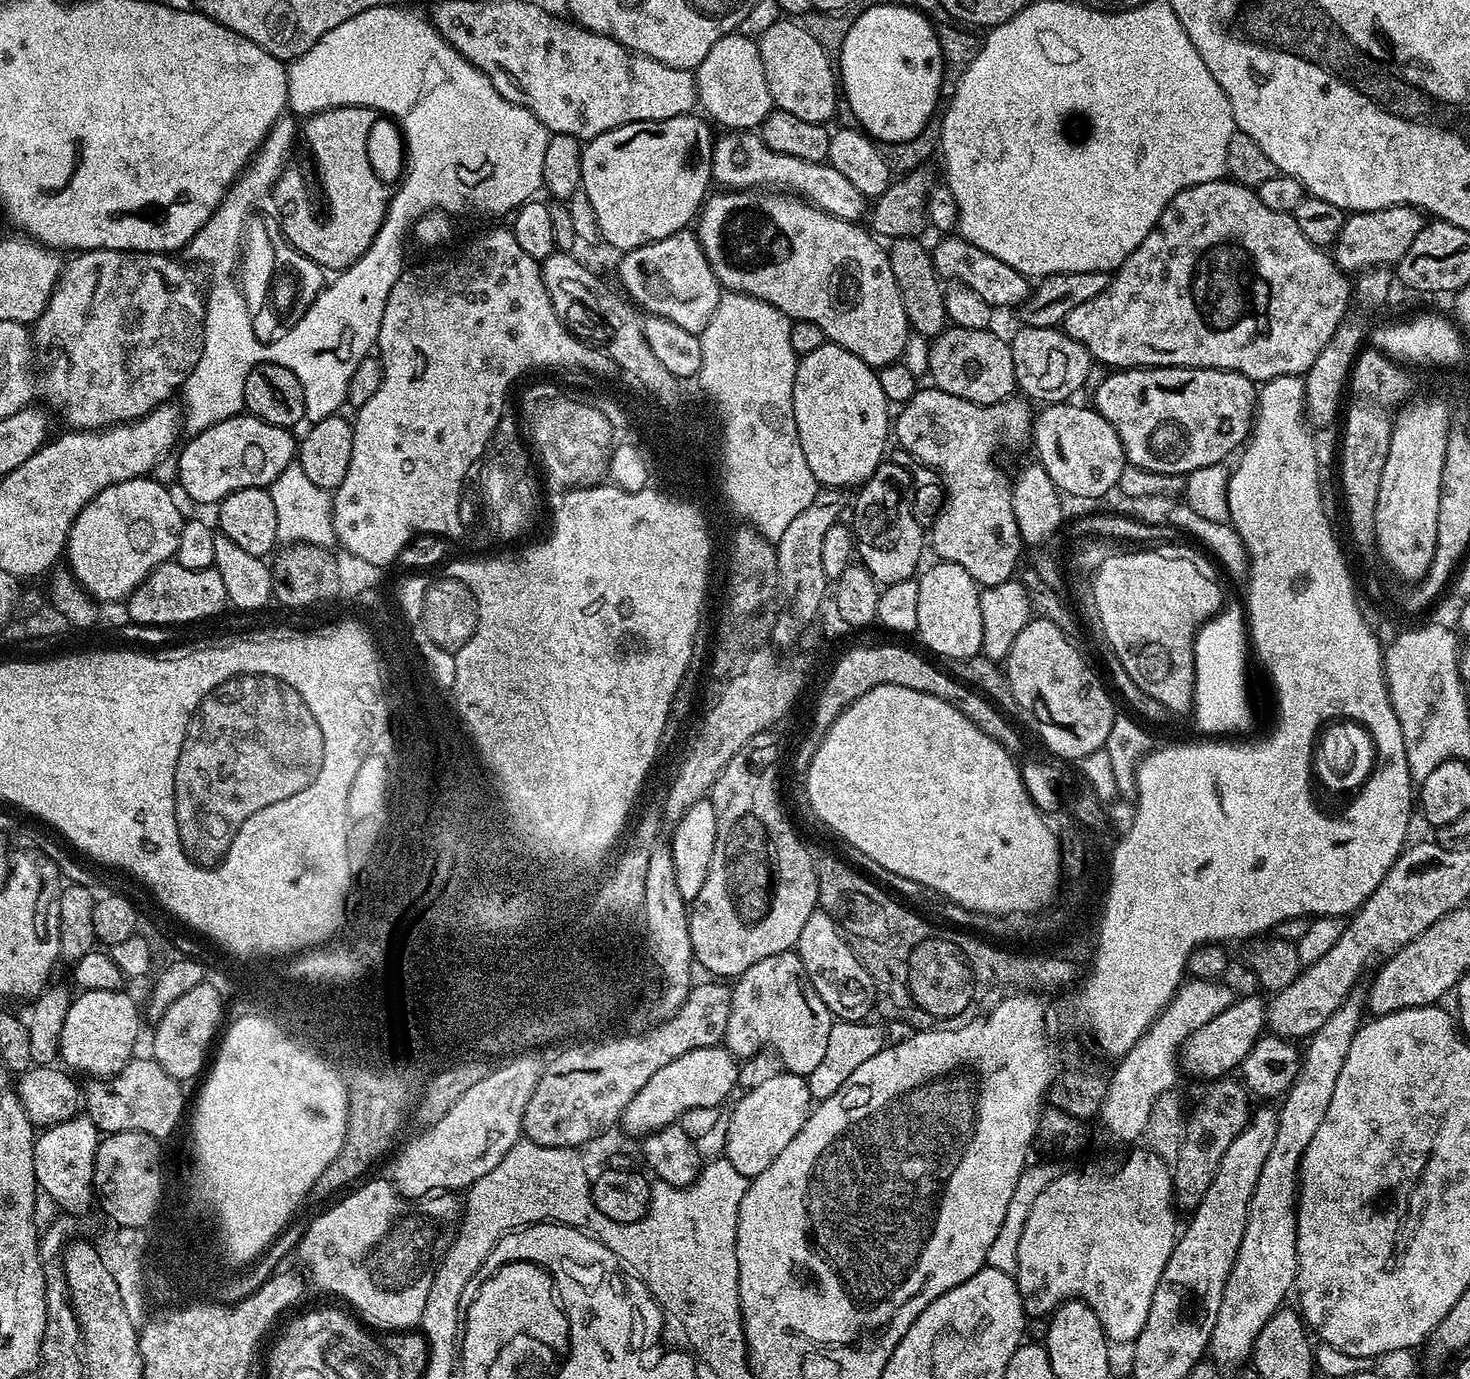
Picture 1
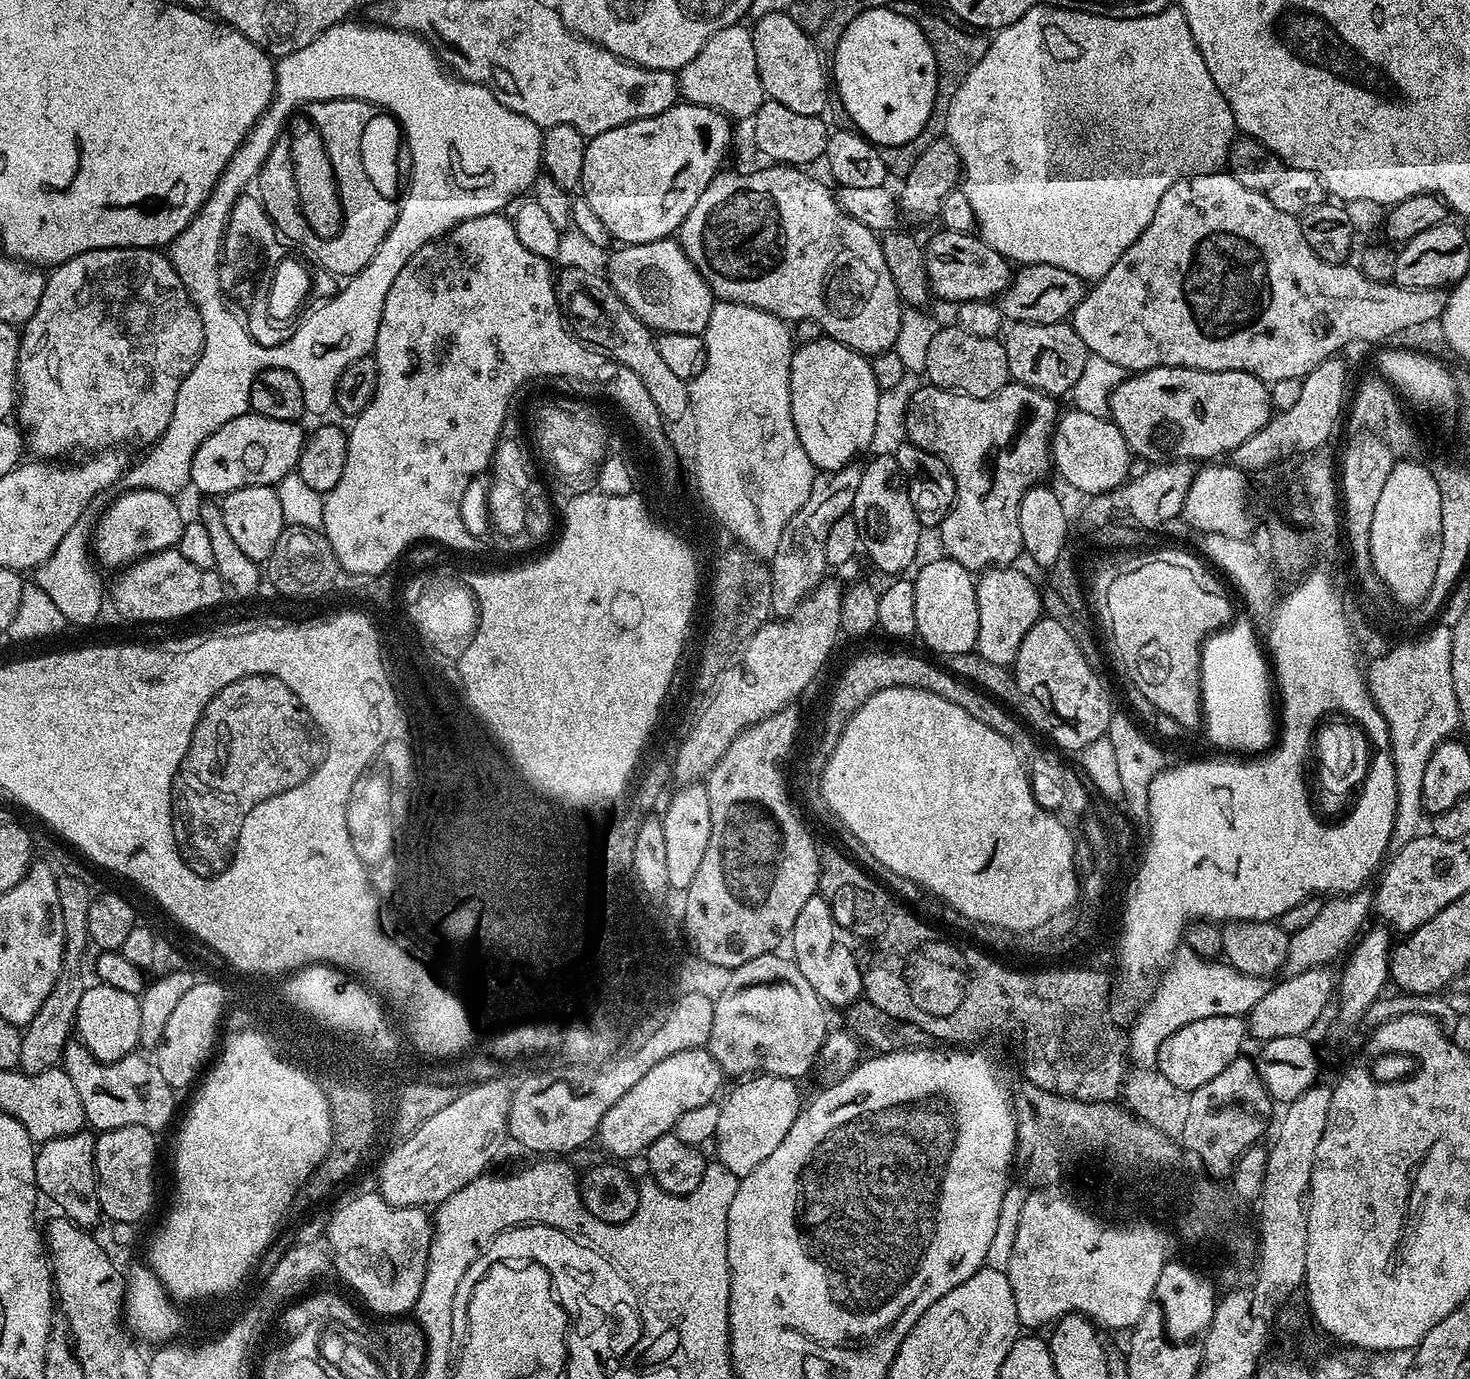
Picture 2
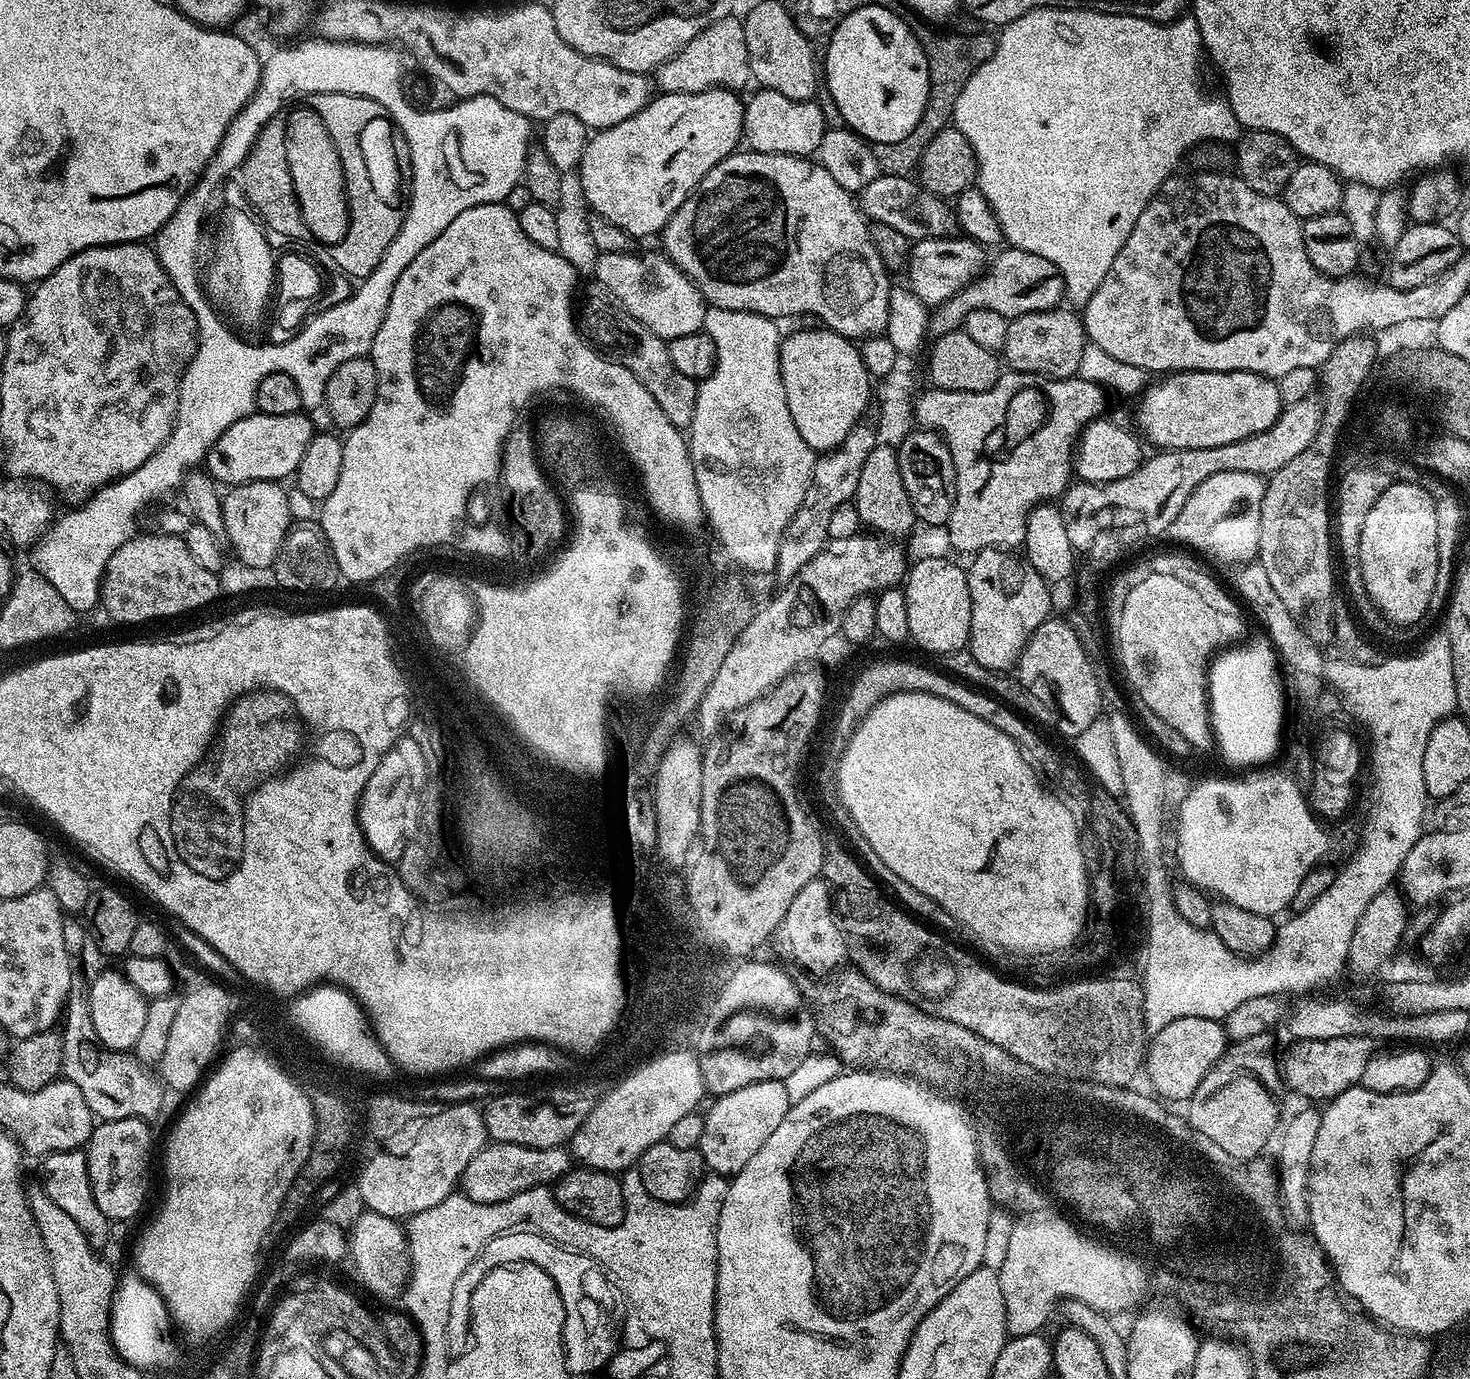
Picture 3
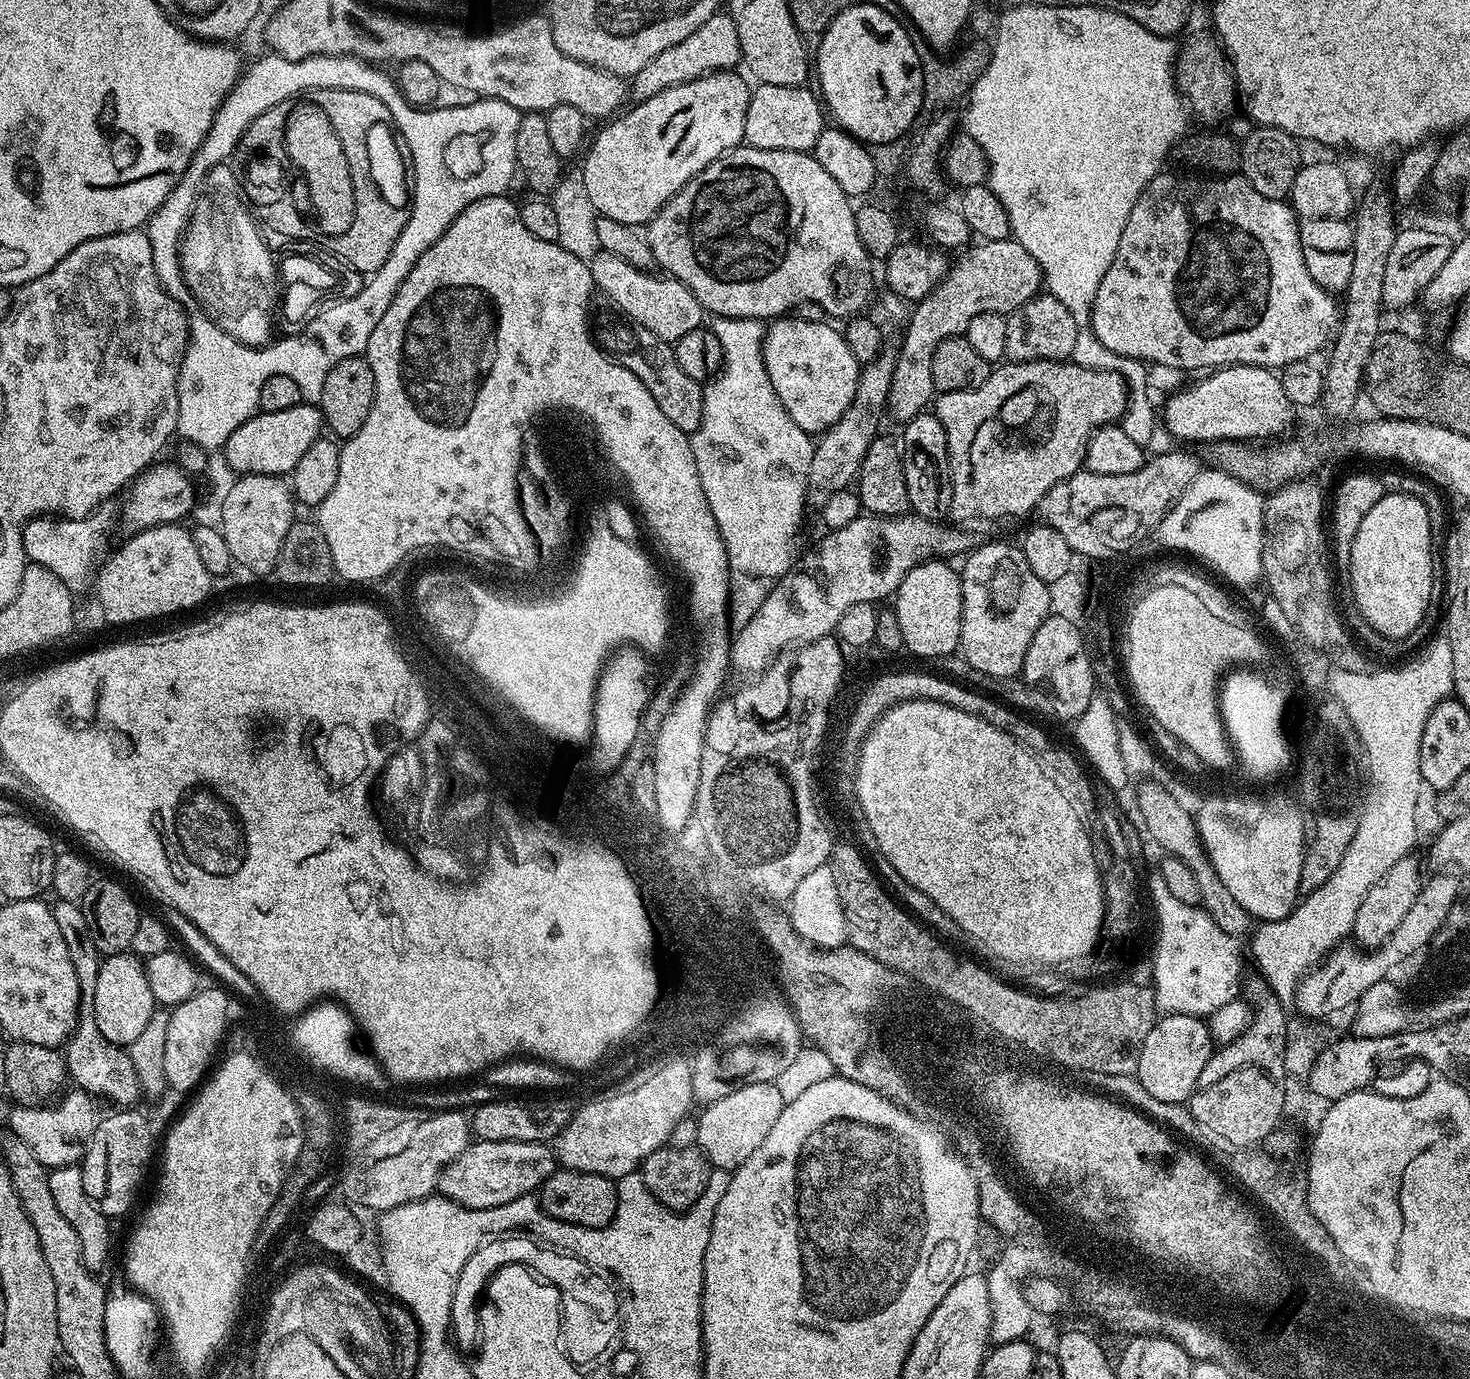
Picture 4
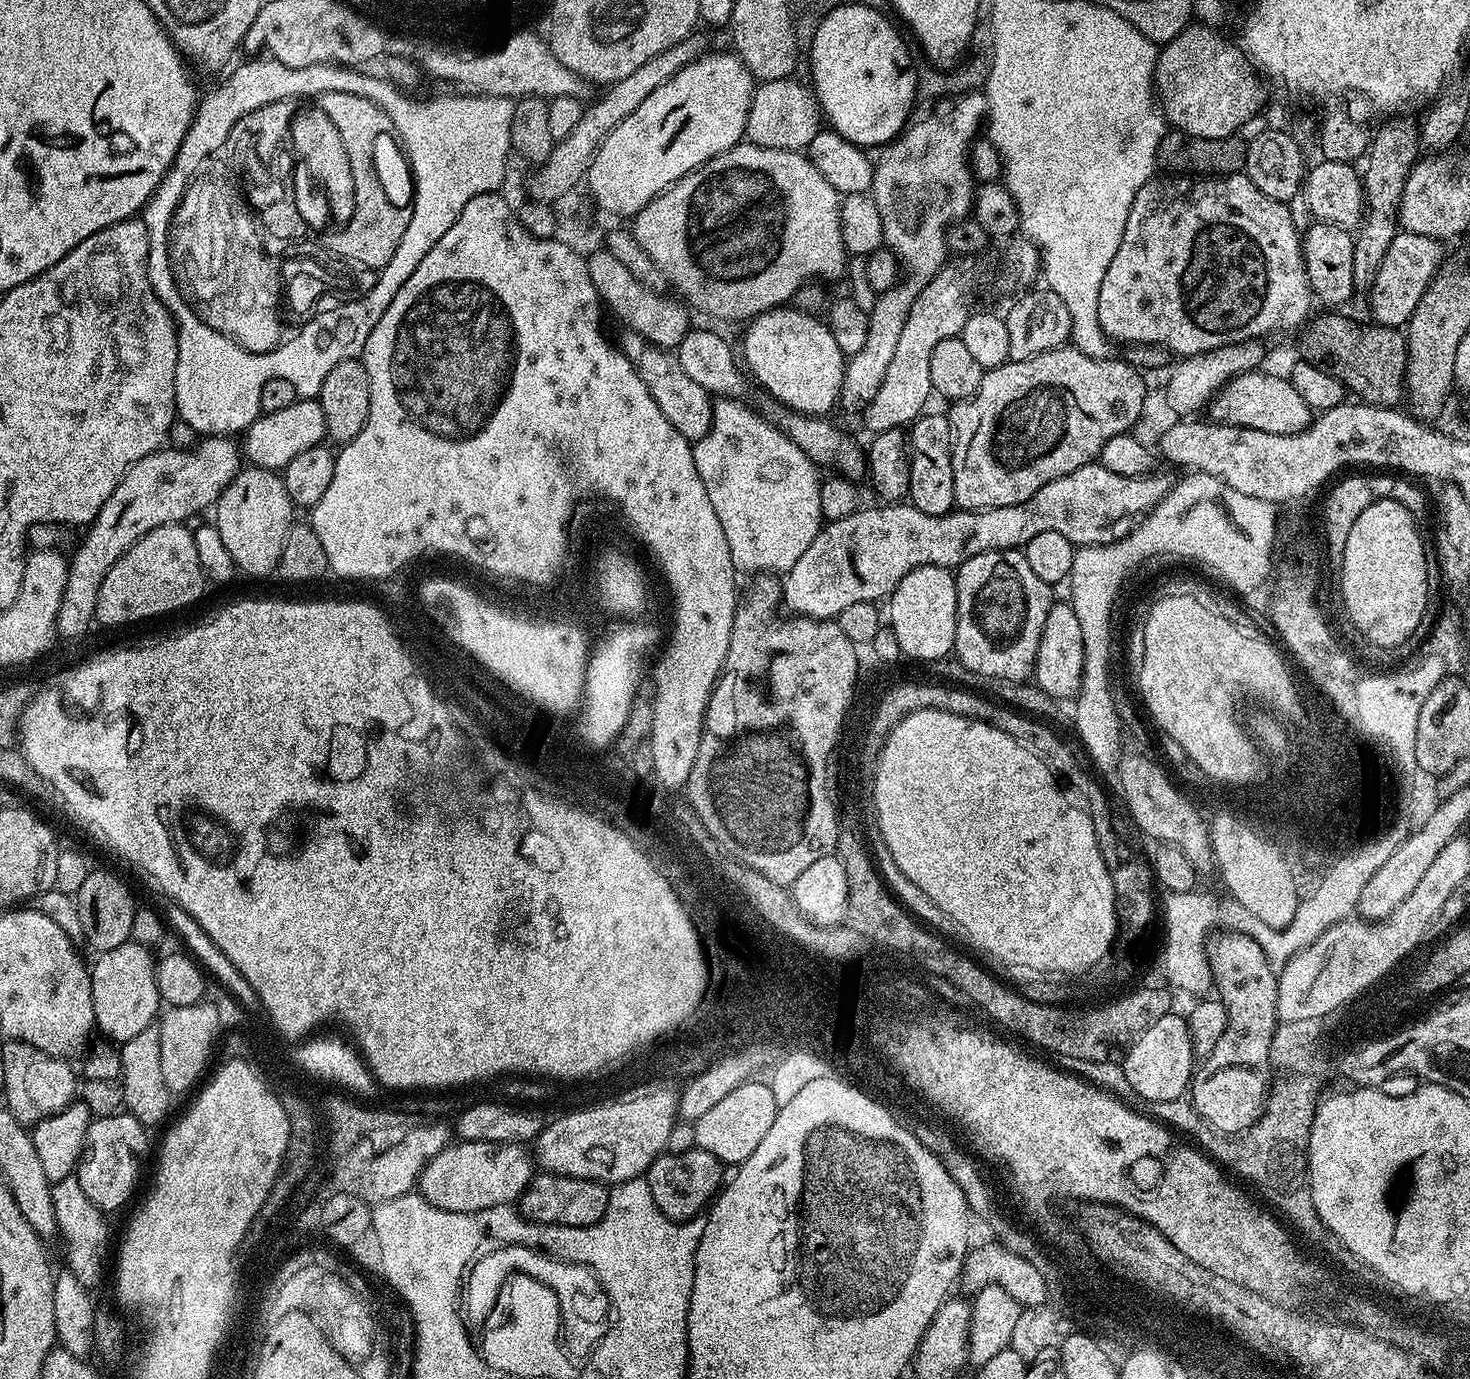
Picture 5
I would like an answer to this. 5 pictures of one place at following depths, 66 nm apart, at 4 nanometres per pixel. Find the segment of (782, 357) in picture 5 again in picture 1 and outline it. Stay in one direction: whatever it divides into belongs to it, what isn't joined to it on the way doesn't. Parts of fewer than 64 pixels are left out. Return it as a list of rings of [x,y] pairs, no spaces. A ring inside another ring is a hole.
[[[825,342],[818,346],[817,349],[810,350],[809,353],[801,355],[796,365],[796,374],[794,376],[794,422],[798,426],[798,438],[802,442],[802,454],[806,454],[806,462],[810,466],[810,470],[814,474],[817,485],[824,488],[838,488],[841,490],[855,489],[872,477],[878,470],[880,464],[885,463],[884,447],[887,446],[888,440],[890,444],[890,412],[888,416],[888,408],[890,401],[886,394],[883,393],[882,386],[879,384],[877,369],[871,368],[866,362],[862,362],[862,358],[858,358],[854,354],[850,354],[850,350],[846,350],[842,346]]]

